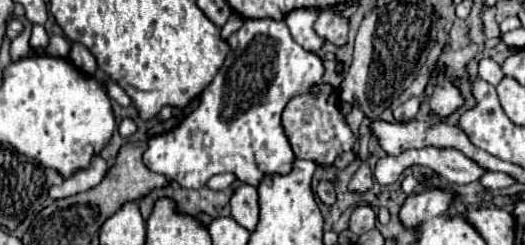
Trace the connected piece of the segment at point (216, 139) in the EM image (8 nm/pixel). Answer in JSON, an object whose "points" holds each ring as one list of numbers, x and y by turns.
{"points":[[248,19,247,22,228,38,231,55,253,55,245,53,247,49,253,49,255,37,257,37,257,59,227,59,225,65,219,69,215,79,207,85,207,89,199,97,199,107,175,129,157,135,149,141,149,149,143,155,145,165,161,175,167,175,169,179,177,181,179,185,187,189,199,189,203,187,213,175,217,173,235,173,239,181,247,185,261,183,265,175,287,175,293,169,295,153,289,145,289,139,281,125,281,113,289,99,297,95,307,95,311,87,321,83,321,77,325,73,323,59,311,51,305,51,301,45,297,45,283,21,275,19]]}

